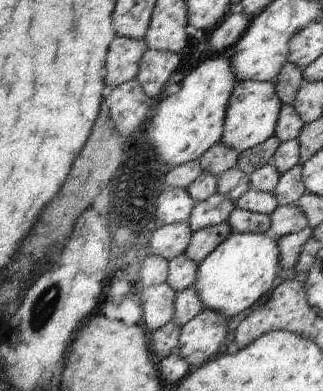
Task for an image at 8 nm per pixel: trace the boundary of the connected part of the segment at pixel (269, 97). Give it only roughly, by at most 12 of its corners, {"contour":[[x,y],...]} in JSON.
{"contour":[[238,80],[220,144],[248,151],[275,135],[272,81]]}

